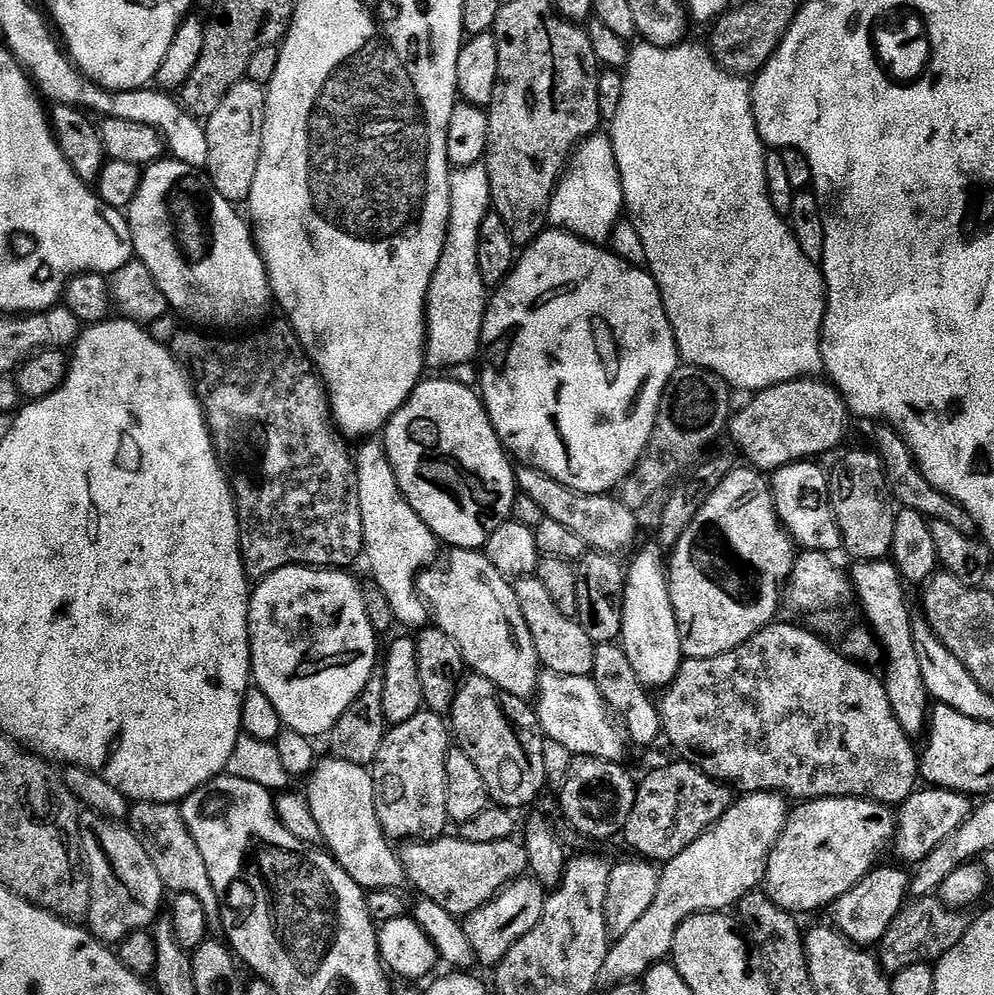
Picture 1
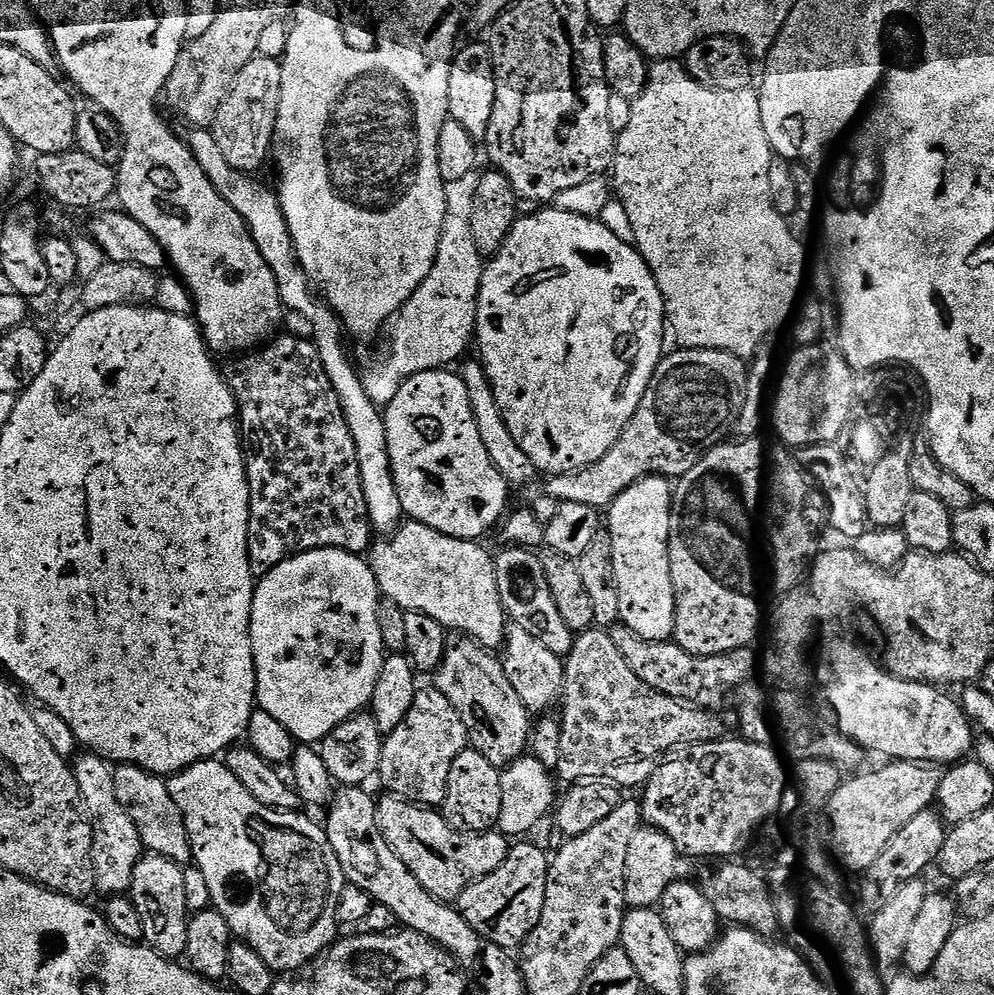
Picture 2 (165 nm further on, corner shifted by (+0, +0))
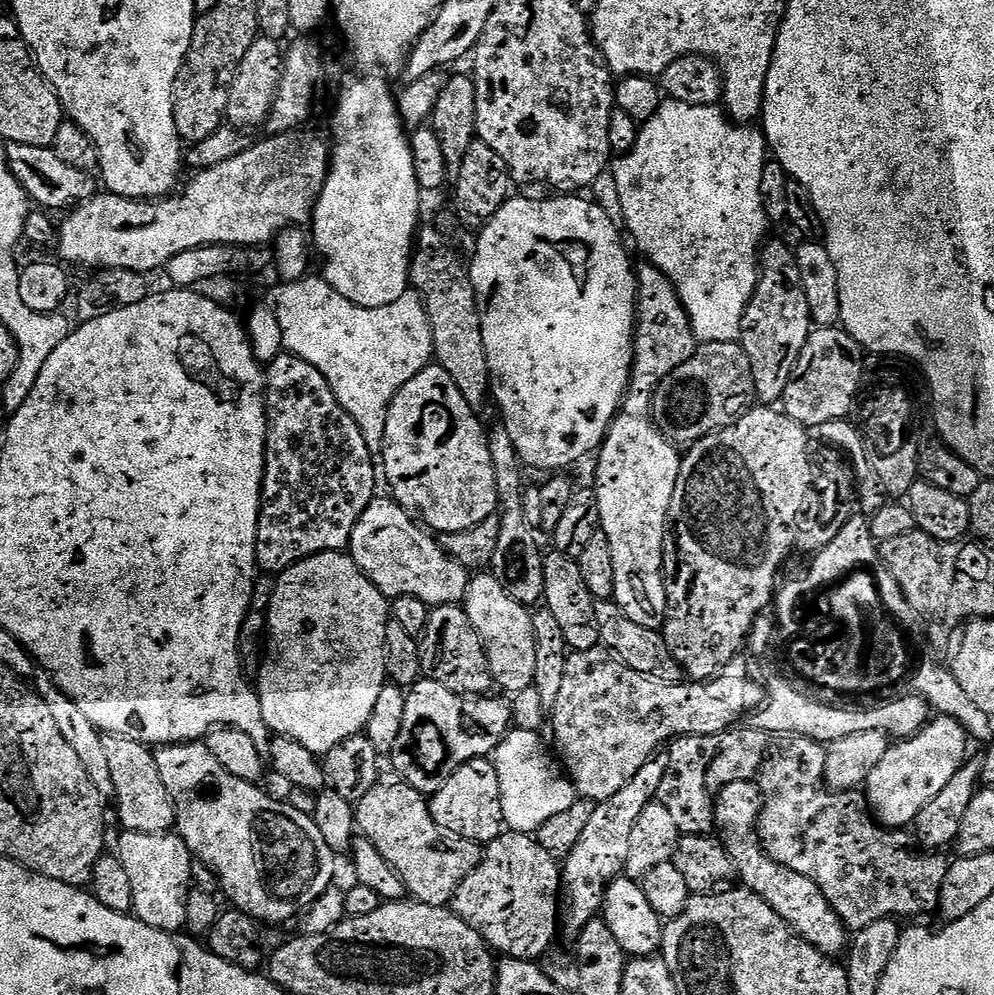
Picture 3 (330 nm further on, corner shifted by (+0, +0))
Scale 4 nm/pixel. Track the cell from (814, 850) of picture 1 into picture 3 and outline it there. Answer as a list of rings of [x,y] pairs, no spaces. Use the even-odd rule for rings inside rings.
[[[937,715],[916,735],[893,743],[866,783],[866,803],[872,816],[885,829],[907,829],[907,824],[909,827],[916,815],[946,790],[954,774],[969,759],[968,744],[970,737],[963,726],[954,717],[943,715]]]

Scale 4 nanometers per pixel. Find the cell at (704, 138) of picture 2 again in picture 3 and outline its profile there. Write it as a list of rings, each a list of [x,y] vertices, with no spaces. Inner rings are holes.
[[[665,99],[660,105],[658,114],[654,114],[654,118],[650,118],[646,123],[640,128],[640,133],[636,139],[636,145],[632,152],[628,152],[627,155],[619,157],[615,161],[614,167],[611,169],[611,174],[615,178],[618,186],[619,201],[622,202],[622,214],[625,215],[625,224],[627,235],[630,237],[632,235],[632,240],[636,243],[636,248],[638,251],[644,255],[643,259],[649,264],[653,264],[658,271],[663,274],[667,280],[676,287],[676,293],[678,298],[682,302],[682,306],[686,310],[686,314],[690,318],[690,326],[692,327],[692,332],[695,334],[697,341],[700,344],[714,344],[716,342],[724,342],[726,344],[731,344],[733,342],[739,341],[740,339],[740,327],[742,326],[742,318],[746,314],[748,309],[748,303],[752,301],[752,295],[756,289],[756,284],[760,281],[760,253],[762,251],[762,245],[765,243],[766,237],[769,235],[768,229],[770,229],[770,223],[767,218],[766,210],[763,209],[763,198],[762,198],[762,176],[763,170],[766,164],[770,160],[770,149],[767,140],[764,139],[764,133],[759,127],[756,126],[741,126],[733,122],[726,115],[725,109],[720,106],[686,106],[686,102],[678,102],[677,100]]]

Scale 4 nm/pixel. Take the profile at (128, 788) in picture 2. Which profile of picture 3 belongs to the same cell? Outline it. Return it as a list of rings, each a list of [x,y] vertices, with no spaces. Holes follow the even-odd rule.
[[[108,736],[105,739],[106,759],[110,765],[110,782],[114,782],[114,805],[120,828],[125,832],[137,832],[163,836],[176,827],[176,807],[158,774],[156,752],[149,745],[126,740],[122,736]]]

